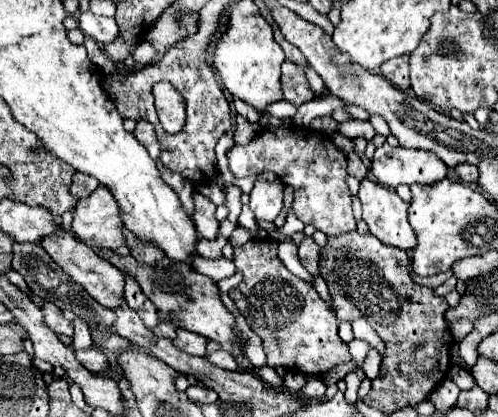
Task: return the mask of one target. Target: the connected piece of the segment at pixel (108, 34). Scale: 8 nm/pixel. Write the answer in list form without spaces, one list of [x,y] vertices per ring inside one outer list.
[[[81,11],[81,15],[79,15],[79,29],[85,35],[93,37],[99,45],[109,45],[119,35],[119,27],[117,27],[113,17],[93,15],[91,11]]]

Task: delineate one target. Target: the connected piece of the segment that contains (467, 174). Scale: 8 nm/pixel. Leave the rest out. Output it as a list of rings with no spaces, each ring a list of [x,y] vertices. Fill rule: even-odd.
[[[461,164],[456,167],[456,173],[465,182],[475,182],[478,179],[479,171],[477,166]]]

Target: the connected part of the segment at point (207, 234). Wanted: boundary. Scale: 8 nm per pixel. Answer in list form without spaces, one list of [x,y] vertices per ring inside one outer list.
[[[195,193],[195,227],[197,227],[197,233],[203,237],[203,239],[217,239],[219,235],[219,221],[215,219],[215,205],[203,197],[201,193]]]

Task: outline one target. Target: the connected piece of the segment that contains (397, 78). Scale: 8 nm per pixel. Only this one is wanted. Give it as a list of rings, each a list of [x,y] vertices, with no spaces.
[[[395,57],[381,65],[381,73],[401,91],[409,89],[409,57]]]

